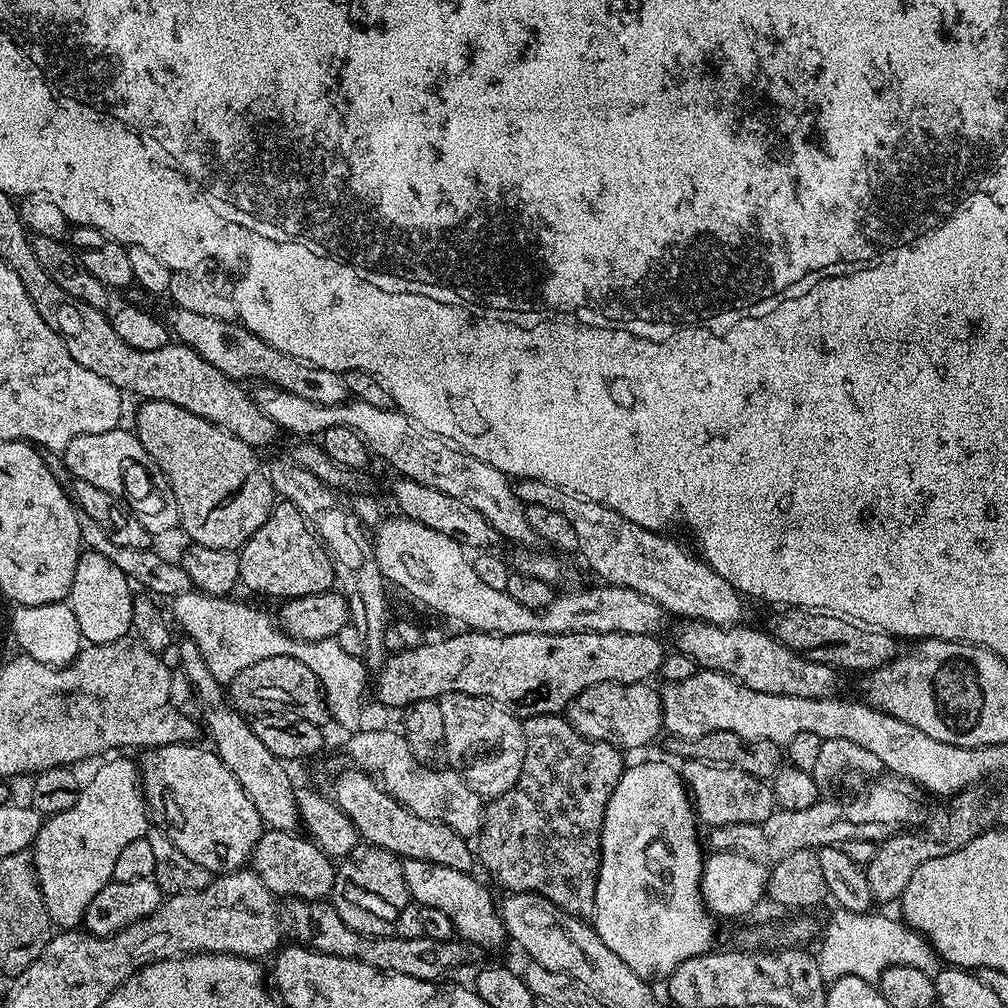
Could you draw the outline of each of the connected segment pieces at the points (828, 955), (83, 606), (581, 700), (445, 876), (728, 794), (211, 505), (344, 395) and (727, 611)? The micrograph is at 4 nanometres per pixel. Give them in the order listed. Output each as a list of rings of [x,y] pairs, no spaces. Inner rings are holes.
[[[836,914],[832,921],[824,928],[824,937],[820,940],[820,973],[825,982],[831,982],[843,976],[862,978],[869,982],[879,981],[882,970],[886,970],[891,964],[901,963],[900,944],[896,939],[900,936],[901,925],[891,920],[888,916],[880,916],[875,920],[872,914]]]
[[[91,550],[81,551],[74,570],[70,605],[77,618],[78,630],[88,644],[109,644],[125,639],[132,632],[133,585],[128,576],[110,562],[108,556]]]
[[[651,683],[595,684],[578,694],[566,709],[566,718],[587,740],[601,740],[615,748],[644,748],[664,726],[664,705]]]
[[[405,859],[403,865],[409,897],[425,908],[442,910],[442,914],[454,922],[456,936],[461,941],[469,945],[481,944],[484,948],[500,948],[506,944],[504,923],[497,901],[492,901],[491,894],[475,880],[475,875],[462,870],[450,870],[450,866],[425,860]]]
[[[685,759],[682,775],[696,809],[696,819],[709,829],[729,828],[735,824],[760,824],[777,811],[771,783],[754,778],[737,768],[725,768],[722,764],[708,764],[704,760]]]
[[[145,400],[139,405],[141,408],[136,412],[136,425],[134,431],[138,439],[142,442],[142,446],[148,451],[148,459],[153,465],[164,475],[164,479],[168,481],[170,495],[178,506],[178,514],[180,515],[180,528],[189,537],[187,538],[193,544],[201,544],[202,546],[210,546],[218,550],[239,550],[244,547],[244,543],[253,536],[258,530],[258,526],[262,526],[262,522],[266,522],[266,518],[272,513],[274,507],[274,489],[269,473],[266,468],[260,465],[257,449],[250,447],[246,442],[242,442],[238,438],[227,434],[218,435],[216,425],[212,424],[206,418],[198,418],[198,414],[190,414],[190,410],[182,410],[182,406],[174,406],[170,402],[162,402],[161,400]]]
[[[175,306],[169,307],[166,323],[169,333],[179,343],[192,348],[210,366],[222,370],[231,380],[249,382],[256,379],[265,385],[281,388],[290,394],[298,394],[298,398],[306,398],[310,402],[318,402],[322,406],[342,404],[349,399],[347,379],[334,370],[322,370],[305,360],[287,356],[282,350],[274,350],[274,346],[258,338],[239,322],[210,318],[210,314],[194,314],[194,310],[186,310]]]
[[[520,480],[515,485],[516,497],[526,506],[550,506],[566,514],[574,534],[578,537],[579,555],[584,555],[592,572],[605,584],[617,584],[638,590],[650,598],[665,613],[687,620],[705,620],[723,628],[739,625],[744,616],[745,597],[737,592],[726,578],[722,578],[699,555],[691,556],[680,544],[667,540],[664,534],[643,528],[610,510],[605,504],[583,500],[573,492],[562,490],[541,480]]]

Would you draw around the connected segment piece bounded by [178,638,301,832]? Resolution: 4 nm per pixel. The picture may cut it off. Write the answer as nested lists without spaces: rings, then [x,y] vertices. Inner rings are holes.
[[[184,638],[181,641],[178,668],[186,674],[195,699],[198,704],[200,700],[204,707],[204,720],[208,723],[209,734],[212,735],[211,747],[222,758],[230,774],[238,778],[250,802],[254,802],[254,810],[258,810],[260,821],[271,830],[296,832],[301,827],[300,811],[296,805],[296,788],[284,769],[287,767],[274,754],[270,754],[270,750],[266,750],[266,745],[258,739],[258,734],[254,734],[251,723],[226,699],[225,685],[214,678],[214,674],[210,674],[210,666],[206,666],[202,650],[198,650],[193,640]]]

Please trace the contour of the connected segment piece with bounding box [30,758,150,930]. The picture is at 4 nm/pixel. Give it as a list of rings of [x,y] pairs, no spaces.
[[[116,758],[105,759],[105,764],[93,774],[92,781],[89,784],[87,781],[81,787],[78,802],[74,802],[70,810],[62,810],[57,816],[47,817],[41,823],[40,833],[30,849],[46,910],[53,925],[60,930],[76,930],[83,925],[90,902],[94,902],[94,898],[107,884],[113,883],[114,862],[118,862],[118,854],[122,854],[130,842],[145,839],[150,831],[150,816],[148,806],[144,803],[137,761],[112,759]]]

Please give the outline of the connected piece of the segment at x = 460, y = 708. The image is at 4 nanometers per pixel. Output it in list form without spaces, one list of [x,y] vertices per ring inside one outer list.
[[[446,694],[440,697],[442,723],[446,730],[444,751],[451,771],[457,772],[482,798],[506,794],[518,782],[526,758],[524,725],[503,704],[487,696]]]

